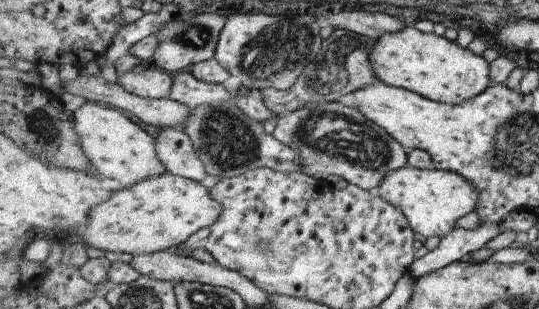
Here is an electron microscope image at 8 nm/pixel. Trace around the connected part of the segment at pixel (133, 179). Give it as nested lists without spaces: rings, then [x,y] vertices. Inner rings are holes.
[[[86,102],[76,110],[75,128],[81,136],[83,153],[92,160],[102,177],[115,178],[126,188],[133,188],[153,177],[169,172],[157,152],[157,138],[131,121],[125,112],[95,102]]]

